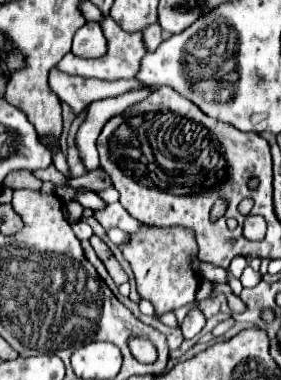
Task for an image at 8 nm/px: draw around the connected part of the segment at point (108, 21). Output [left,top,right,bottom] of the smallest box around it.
[58,17,146,79]

